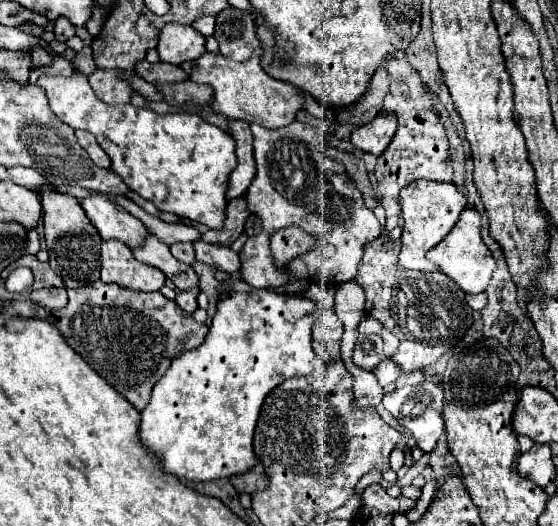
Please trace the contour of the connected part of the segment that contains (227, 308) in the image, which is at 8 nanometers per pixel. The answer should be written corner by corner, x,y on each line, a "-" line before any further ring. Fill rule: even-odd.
240,280
220,296
206,342
200,348
180,354
170,364
168,372
154,384
152,398
142,410
140,444
156,456
166,474
190,482
210,482
244,474
258,462
252,436
260,406
266,394
280,382
292,376
306,376
314,370
312,324
316,316
316,304
312,300
294,294
276,294
272,290
250,290

